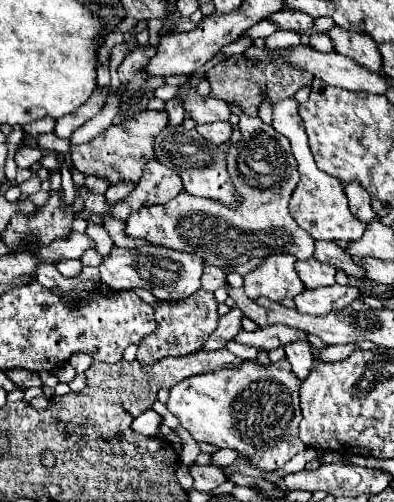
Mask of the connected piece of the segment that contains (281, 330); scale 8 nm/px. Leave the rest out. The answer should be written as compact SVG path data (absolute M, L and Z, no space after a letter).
M272 325L272 327L256 329L254 333L240 331L234 341L242 345L252 345L256 349L272 351L276 347L284 347L284 343L290 343L292 339L306 339L306 337L308 335L304 335L302 331L292 331L290 327L284 327L284 325Z

